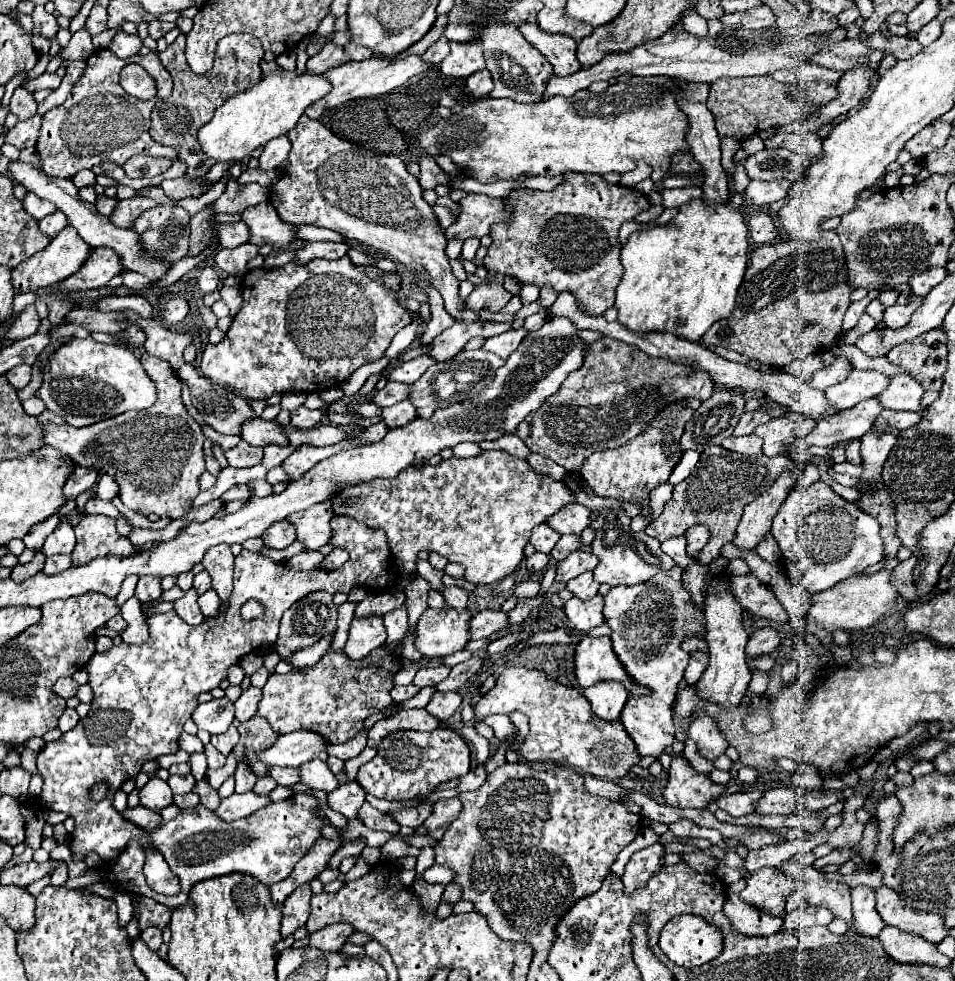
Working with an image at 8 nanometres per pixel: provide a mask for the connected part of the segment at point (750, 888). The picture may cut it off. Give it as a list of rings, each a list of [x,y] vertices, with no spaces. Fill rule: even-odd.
[[[766,866],[748,878],[746,888],[740,892],[740,898],[748,904],[754,904],[758,910],[766,914],[780,916],[784,912],[786,898],[796,888],[796,880],[786,876],[786,872]]]

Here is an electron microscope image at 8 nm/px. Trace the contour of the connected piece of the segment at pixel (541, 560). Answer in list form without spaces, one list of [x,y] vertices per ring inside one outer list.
[[[535,552],[533,555],[525,558],[525,560],[529,571],[538,572],[546,568],[549,563],[549,556],[544,553]]]

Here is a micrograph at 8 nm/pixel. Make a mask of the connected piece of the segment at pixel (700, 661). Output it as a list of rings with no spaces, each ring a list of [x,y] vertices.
[[[692,652],[690,654],[690,664],[686,668],[686,674],[684,674],[684,682],[686,684],[696,684],[702,676],[702,672],[706,670],[706,664],[708,664],[708,654],[704,652]]]

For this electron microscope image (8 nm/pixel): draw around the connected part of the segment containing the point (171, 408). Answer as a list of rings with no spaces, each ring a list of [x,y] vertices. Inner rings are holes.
[[[144,354],[144,370],[156,384],[158,398],[146,410],[124,412],[92,426],[74,428],[70,424],[46,424],[42,430],[44,444],[68,454],[78,466],[100,468],[120,484],[120,500],[142,514],[158,514],[162,518],[180,518],[198,496],[198,476],[204,468],[204,434],[200,424],[188,416],[182,406],[182,382],[164,360]]]

